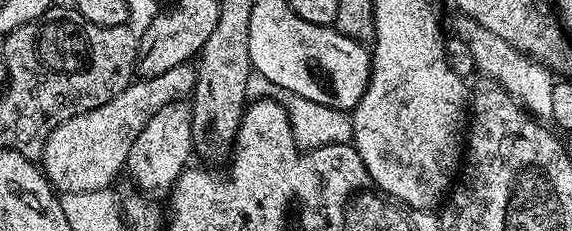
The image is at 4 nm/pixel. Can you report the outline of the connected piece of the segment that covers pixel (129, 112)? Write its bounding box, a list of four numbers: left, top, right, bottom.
[41,62,196,194]

